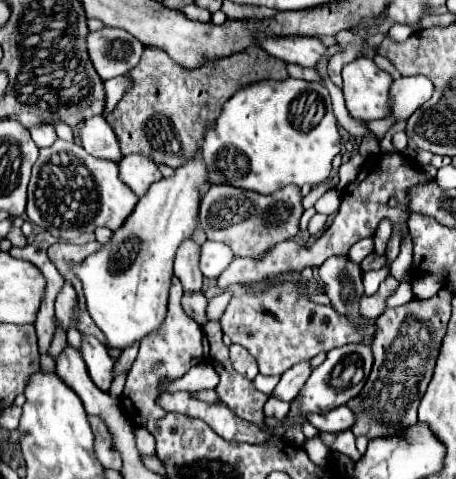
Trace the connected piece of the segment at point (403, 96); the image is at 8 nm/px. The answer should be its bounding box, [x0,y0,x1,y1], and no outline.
[391,77,433,121]

